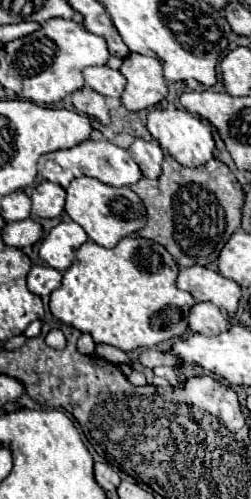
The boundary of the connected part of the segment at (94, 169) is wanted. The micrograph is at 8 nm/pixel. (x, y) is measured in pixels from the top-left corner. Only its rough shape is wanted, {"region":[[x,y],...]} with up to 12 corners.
{"region":[[99,140],[43,154],[43,180],[67,188],[91,176],[131,186],[141,170],[123,148]]}

